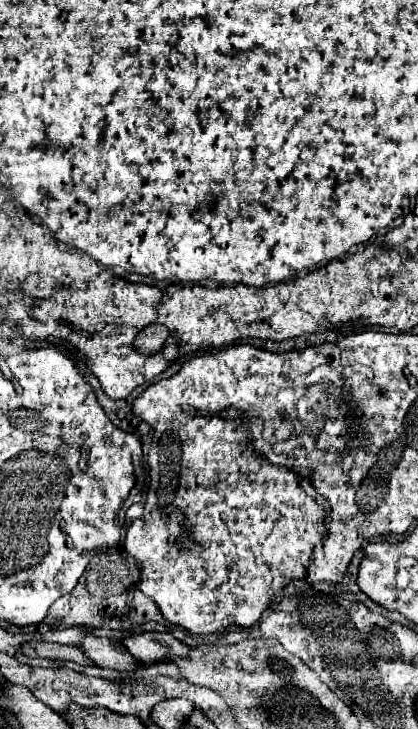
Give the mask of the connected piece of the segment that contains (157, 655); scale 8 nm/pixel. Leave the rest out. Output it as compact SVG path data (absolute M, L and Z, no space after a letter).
M139 633L125 637L123 645L143 665L167 659L169 655L187 655L187 645L175 639L171 633Z

